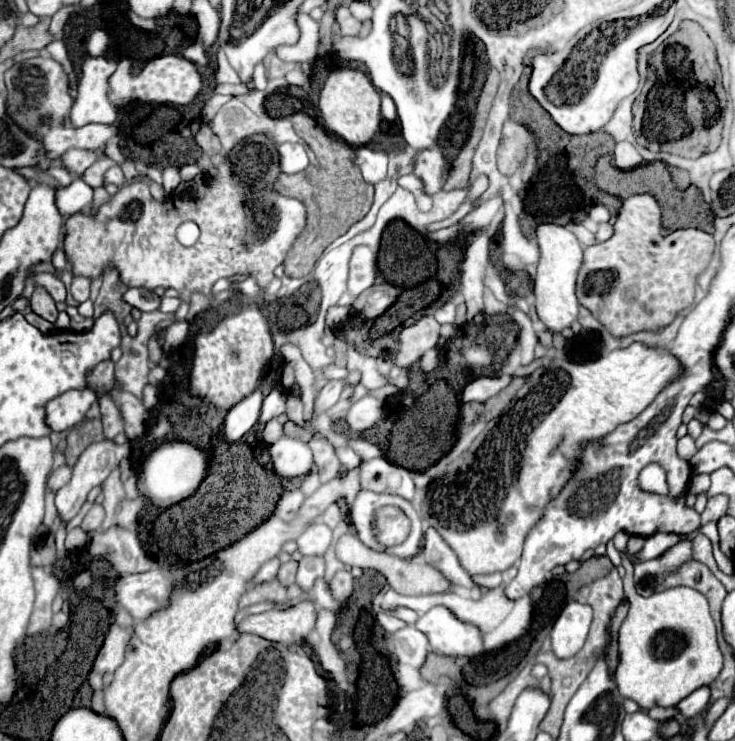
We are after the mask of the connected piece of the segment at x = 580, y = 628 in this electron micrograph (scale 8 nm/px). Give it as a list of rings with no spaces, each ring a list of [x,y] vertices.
[[[569,602],[551,630],[551,650],[557,658],[571,658],[585,644],[593,610],[579,602]]]

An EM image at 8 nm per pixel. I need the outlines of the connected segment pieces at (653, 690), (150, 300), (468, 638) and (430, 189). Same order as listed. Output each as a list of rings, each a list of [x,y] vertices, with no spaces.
[[[677,586],[663,592],[655,592],[647,598],[629,592],[629,612],[619,628],[619,664],[615,670],[615,682],[621,688],[623,698],[635,700],[643,710],[653,706],[675,706],[701,686],[709,686],[715,680],[715,622],[709,614],[705,596],[693,588]]]
[[[129,288],[123,298],[125,298],[125,302],[139,308],[141,312],[153,312],[161,304],[161,298],[147,288]]]
[[[435,606],[429,612],[425,612],[417,622],[415,628],[423,630],[429,638],[431,650],[437,654],[445,654],[445,656],[477,656],[483,652],[483,634],[477,626],[467,624],[463,620],[459,620],[449,608],[445,606]]]
[[[433,146],[429,150],[417,152],[415,174],[423,178],[427,194],[435,194],[443,188],[447,180],[447,160],[443,158],[441,146]]]

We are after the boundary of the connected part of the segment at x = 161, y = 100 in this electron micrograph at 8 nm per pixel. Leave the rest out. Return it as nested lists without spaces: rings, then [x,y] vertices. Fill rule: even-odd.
[[[161,56],[161,60],[151,60],[145,64],[145,68],[133,76],[131,74],[131,62],[129,58],[123,58],[113,74],[113,78],[109,80],[111,90],[113,90],[113,104],[115,106],[123,106],[131,100],[141,100],[141,102],[157,102],[157,104],[175,104],[175,106],[183,106],[193,102],[193,98],[199,94],[203,82],[201,76],[195,68],[193,62],[189,62],[183,56]]]

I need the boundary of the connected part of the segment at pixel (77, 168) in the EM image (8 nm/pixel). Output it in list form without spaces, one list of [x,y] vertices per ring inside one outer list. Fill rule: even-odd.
[[[71,148],[67,150],[61,160],[63,160],[63,168],[73,176],[73,178],[81,178],[85,174],[85,170],[97,162],[99,154],[95,150],[79,150],[79,148]]]

